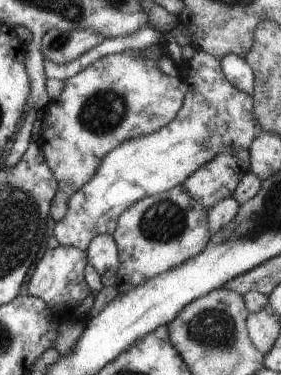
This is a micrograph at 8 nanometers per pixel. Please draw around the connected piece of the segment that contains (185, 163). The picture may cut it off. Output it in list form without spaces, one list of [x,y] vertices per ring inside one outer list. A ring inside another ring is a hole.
[[[196,50],[187,63],[187,71],[187,75],[183,77],[188,83],[188,90],[183,105],[173,121],[153,133],[131,138],[112,149],[103,157],[101,165],[91,181],[86,182],[81,189],[71,195],[68,201],[67,215],[60,222],[57,222],[53,229],[53,236],[56,237],[59,245],[73,246],[85,252],[96,235],[112,235],[118,217],[134,203],[182,185],[192,173],[213,160],[225,148],[248,151],[253,140],[261,133],[261,130],[255,124],[252,94],[245,93],[231,85],[221,69],[220,59],[206,51]]]

